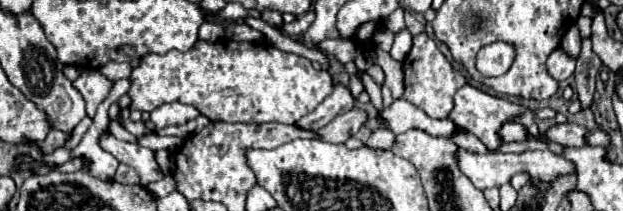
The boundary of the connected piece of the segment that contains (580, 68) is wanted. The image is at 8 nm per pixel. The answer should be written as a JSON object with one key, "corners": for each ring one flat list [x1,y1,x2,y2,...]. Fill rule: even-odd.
{"corners":[[583,41,583,49,577,59,577,69,575,69,575,89,581,101,581,109,587,109,593,101,595,93,595,79,601,67,601,59,591,51,591,41]]}

